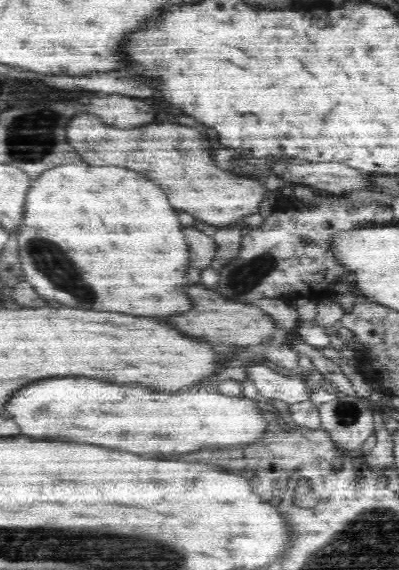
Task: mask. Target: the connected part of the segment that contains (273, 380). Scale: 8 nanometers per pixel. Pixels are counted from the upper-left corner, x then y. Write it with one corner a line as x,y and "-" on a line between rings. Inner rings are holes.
264,364
244,365
244,373
264,397
280,399
287,404
301,401
315,401
313,393
306,388
303,380
295,376
283,376

